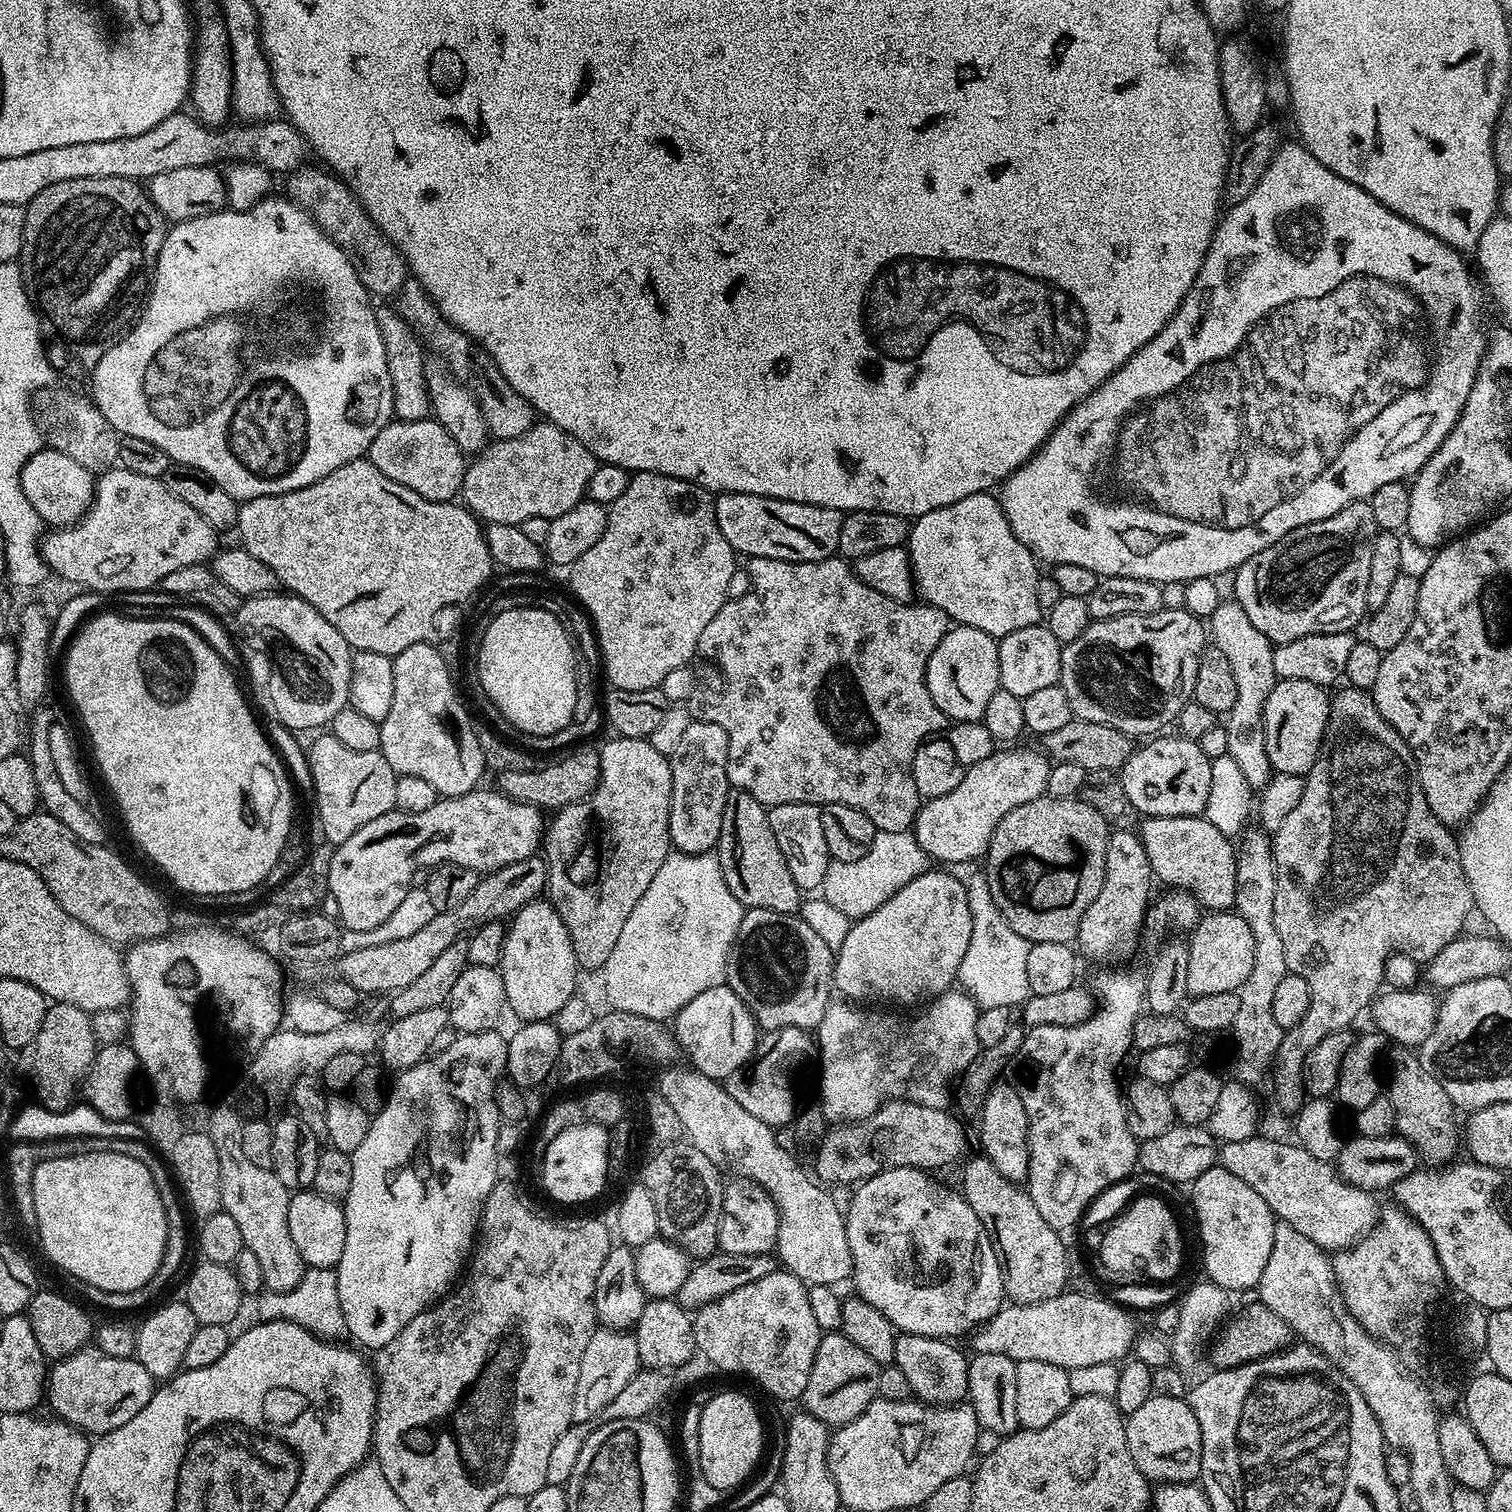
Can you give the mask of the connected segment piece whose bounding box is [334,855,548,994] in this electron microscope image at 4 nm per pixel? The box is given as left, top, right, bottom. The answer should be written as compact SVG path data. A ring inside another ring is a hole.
M539 855L502 866L502 870L489 872L480 876L478 886L454 910L438 912L422 930L410 934L410 938L398 938L398 942L384 942L378 946L366 946L362 950L343 953L335 961L335 975L354 986L361 994L367 992L385 992L391 994L410 986L426 969L434 963L434 958L461 938L467 937L476 929L489 924L492 920L503 921L515 916L522 906L532 900L539 900L545 895L548 887L548 866Z

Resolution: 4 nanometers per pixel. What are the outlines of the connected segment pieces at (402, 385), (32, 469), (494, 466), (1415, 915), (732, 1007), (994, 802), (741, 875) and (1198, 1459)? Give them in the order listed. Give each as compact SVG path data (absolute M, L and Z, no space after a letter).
M377 305L375 321L378 322L383 350L386 352L386 366L390 373L392 410L395 419L402 421L427 419L431 413L431 400L428 396L428 370L424 362L424 352L420 346L421 339L416 335L412 326L397 314L393 305Z
M47 446L26 462L20 485L26 490L26 498L30 498L30 506L34 506L40 519L53 529L78 524L92 507L92 498L96 494L96 480L86 466Z
M537 422L526 434L509 440L496 440L489 443L484 451L475 457L476 460L464 469L464 481L460 487L462 503L477 520L485 525L514 524L526 522L526 518L546 518L553 520L558 514L566 514L570 506L585 499L588 483L594 475L597 459L574 434L566 434L558 426L547 422Z
M1344 686L1337 696L1333 695L1328 709L1328 728L1324 732L1324 742L1320 746L1320 753L1314 762L1314 766L1304 777L1304 789L1302 798L1298 804L1287 815L1285 822L1271 837L1272 857L1276 867L1276 885L1274 886L1274 927L1278 929L1278 934L1282 941L1282 951L1286 954L1286 966L1289 972L1298 974L1306 978L1306 986L1310 986L1310 1004L1302 1022L1298 1026L1287 1029L1282 1038L1282 1042L1276 1051L1274 1061L1274 1071L1270 1076L1270 1085L1276 1091L1276 1104L1284 1112L1295 1114L1304 1105L1306 1099L1306 1083L1304 1080L1304 1066L1314 1046L1326 1034L1331 1032L1343 1032L1351 1029L1352 1023L1360 1016L1360 1011L1367 1009L1372 1001L1376 999L1384 984L1384 963L1393 953L1408 955L1417 962L1427 962L1433 960L1457 936L1465 931L1464 923L1468 920L1468 915L1473 915L1474 905L1472 902L1472 891L1470 882L1466 882L1466 870L1462 870L1462 858L1460 857L1460 846L1453 829L1444 824L1430 810L1430 802L1426 802L1426 794L1422 794L1420 779L1416 773L1416 763L1412 757L1412 752L1406 746L1406 742L1378 714L1376 703L1371 691Z
M727 983L714 986L710 990L702 990L702 994L698 994L696 998L690 998L690 1002L686 1002L686 1006L682 1006L682 1010L676 1013L675 1024L676 1043L682 1049L683 1055L684 1052L688 1055L687 1063L696 1071L706 1074L706 1078L711 1080L724 1082L727 1081L727 1076L735 1077L756 1052L758 1043L756 1020L742 1002L742 998L738 994L734 994L734 990L730 990Z
M1008 746L1003 750L992 753L990 758L982 762L974 762L974 766L964 769L962 782L950 790L950 794L942 794L942 798L924 800L920 806L920 813L916 815L914 835L918 846L922 848L926 856L933 861L941 860L941 865L964 864L967 860L976 860L988 851L988 844L992 840L992 831L1014 810L1014 806L1022 806L1022 802L1034 802L1034 798L1045 795L1048 790L1048 775L1052 769L1049 757L1043 751L1035 752L1032 748L1016 748L1020 746Z
M739 790L729 791L726 810L722 814L718 855L726 886L730 886L730 894L734 894L745 909L761 908L793 914L801 911L802 893L794 882L794 874L790 874L790 866L786 866L774 830L770 830L768 808L760 804L758 798Z
M1153 1394L1138 1410L1126 1416L1126 1446L1130 1446L1130 1458L1134 1458L1134 1466L1150 1482L1179 1482L1190 1484L1200 1479L1202 1466L1202 1430L1198 1430L1198 1418L1194 1418L1194 1410L1190 1410L1187 1399L1166 1397Z

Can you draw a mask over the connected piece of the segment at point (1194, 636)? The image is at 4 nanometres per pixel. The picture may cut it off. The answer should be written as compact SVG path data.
M1165 606L1154 614L1142 614L1141 616L1123 616L1122 618L1110 618L1109 620L1092 620L1088 629L1082 634L1078 634L1078 638L1074 638L1074 642L1063 645L1060 649L1060 688L1066 690L1066 698L1070 702L1070 710L1073 717L1077 720L1085 720L1086 722L1098 722L1106 726L1114 726L1114 730L1122 730L1127 736L1133 738L1148 738L1153 734L1160 734L1165 731L1164 728L1175 721L1176 716L1182 710L1182 706L1186 706L1188 701L1193 699L1192 691L1194 690L1194 682L1196 681L1196 671L1198 670L1198 662L1200 655L1204 653L1206 647L1206 628L1202 625L1201 617L1192 616L1188 609L1183 606L1171 608Z

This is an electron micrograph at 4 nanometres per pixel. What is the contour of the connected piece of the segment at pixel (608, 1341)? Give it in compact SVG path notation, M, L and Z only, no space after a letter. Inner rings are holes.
M597 1327L582 1353L582 1366L578 1369L578 1390L574 1390L573 1421L577 1424L587 1420L595 1421L598 1410L602 1410L606 1402L610 1402L641 1368L635 1335L615 1328Z

